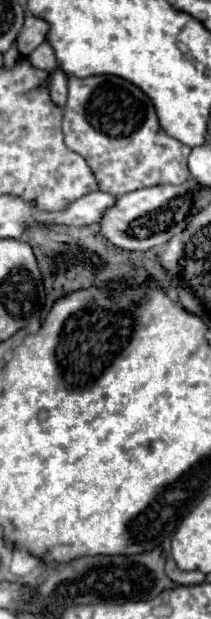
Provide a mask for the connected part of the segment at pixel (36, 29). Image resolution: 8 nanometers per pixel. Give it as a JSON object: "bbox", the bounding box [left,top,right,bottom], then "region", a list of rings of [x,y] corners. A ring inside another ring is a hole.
{"bbox":[18,16,48,56],"region":[[[28,16],[24,22],[24,28],[18,36],[18,50],[20,54],[28,56],[36,46],[40,46],[46,40],[46,32],[48,32],[48,24],[40,18]]]}

